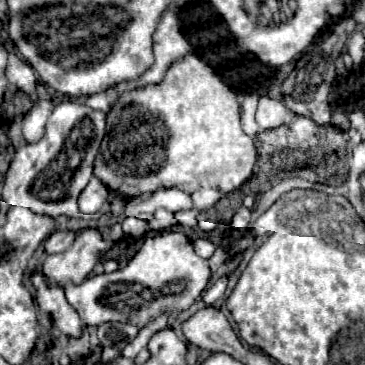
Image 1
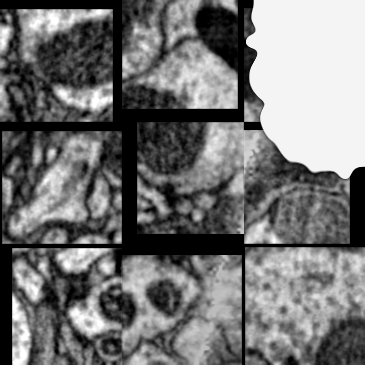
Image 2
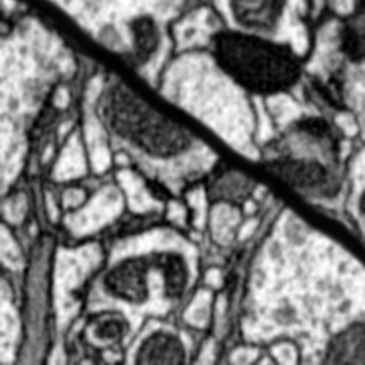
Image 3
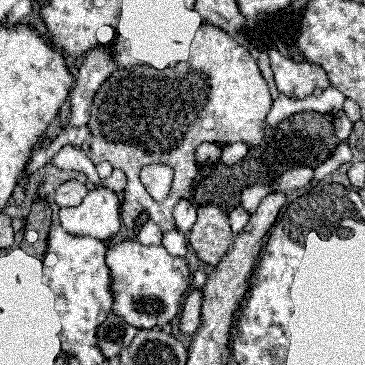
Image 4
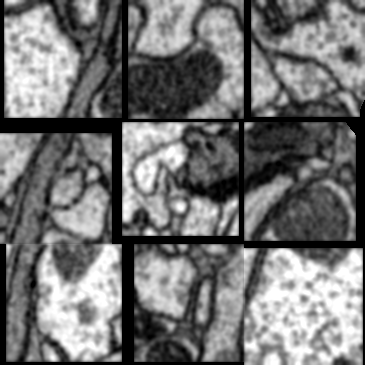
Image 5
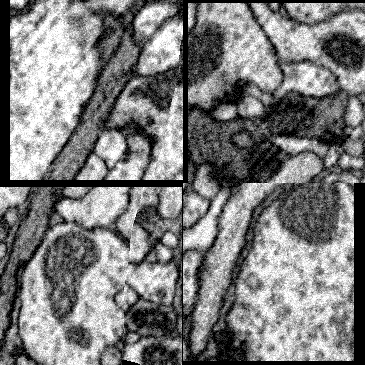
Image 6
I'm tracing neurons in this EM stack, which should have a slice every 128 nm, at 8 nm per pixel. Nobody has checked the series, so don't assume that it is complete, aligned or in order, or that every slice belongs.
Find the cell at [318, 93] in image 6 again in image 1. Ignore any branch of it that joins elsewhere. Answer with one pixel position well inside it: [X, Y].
[272, 112]

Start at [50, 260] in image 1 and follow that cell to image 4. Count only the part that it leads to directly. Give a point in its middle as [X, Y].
[98, 216]

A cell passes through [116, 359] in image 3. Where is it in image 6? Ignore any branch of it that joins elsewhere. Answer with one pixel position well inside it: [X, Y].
[69, 316]

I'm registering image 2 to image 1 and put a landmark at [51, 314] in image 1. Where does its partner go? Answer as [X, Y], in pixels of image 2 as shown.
[49, 323]

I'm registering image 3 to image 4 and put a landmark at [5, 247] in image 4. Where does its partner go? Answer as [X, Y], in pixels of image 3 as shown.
[10, 239]

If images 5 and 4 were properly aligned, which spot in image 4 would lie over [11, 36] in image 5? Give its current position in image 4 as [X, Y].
[7, 41]

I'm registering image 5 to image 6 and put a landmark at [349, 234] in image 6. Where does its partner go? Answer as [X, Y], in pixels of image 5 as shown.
[356, 255]

